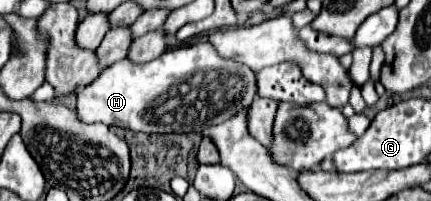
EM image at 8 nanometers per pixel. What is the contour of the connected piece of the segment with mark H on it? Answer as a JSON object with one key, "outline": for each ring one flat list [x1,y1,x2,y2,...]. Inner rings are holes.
{"outline":[[205,41,191,47,169,49,149,63,133,65,129,59,123,59,105,67,97,81,91,81,87,87,77,91,77,117,85,123,103,123,107,127,123,127,143,133,189,133,227,121,243,107,249,107,255,97,255,73,249,71,247,65,225,61]]}

